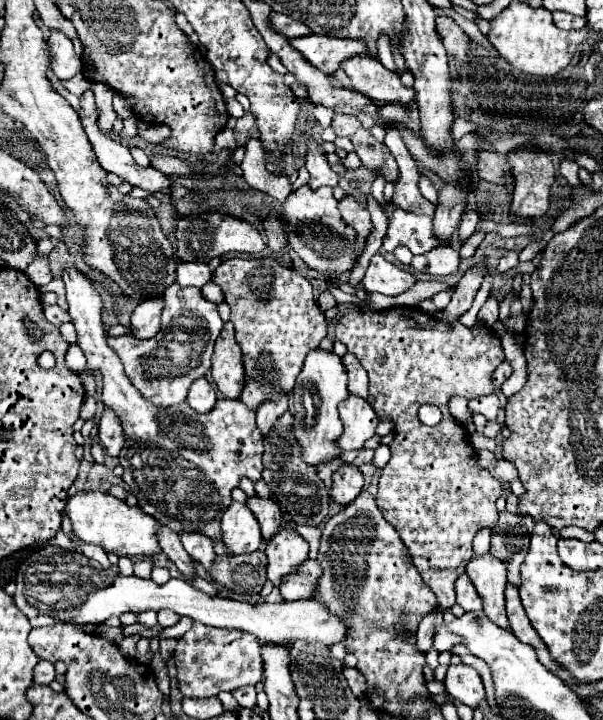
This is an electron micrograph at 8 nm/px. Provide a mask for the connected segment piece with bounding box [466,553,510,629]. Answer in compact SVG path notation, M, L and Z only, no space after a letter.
M490 553L470 559L466 567L468 577L472 579L482 603L486 617L502 629L508 629L508 617L504 609L504 587L506 587L506 567L502 561L494 559Z

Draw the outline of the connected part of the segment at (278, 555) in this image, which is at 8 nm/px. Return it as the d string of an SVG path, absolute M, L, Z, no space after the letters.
M282 531L270 545L266 545L268 557L268 581L274 587L282 585L282 579L294 573L308 559L308 543L296 531Z

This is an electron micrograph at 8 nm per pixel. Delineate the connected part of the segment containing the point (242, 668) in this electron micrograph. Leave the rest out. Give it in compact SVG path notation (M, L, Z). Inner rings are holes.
M198 623L198 631L188 631L178 639L174 649L174 661L178 667L178 689L184 697L214 697L220 691L234 691L244 685L256 685L262 679L260 643L254 635L238 629L218 629Z

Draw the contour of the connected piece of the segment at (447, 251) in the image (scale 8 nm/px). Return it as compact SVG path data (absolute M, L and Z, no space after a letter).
M434 247L424 255L412 259L412 267L418 273L428 273L436 277L446 277L458 269L460 255L454 247Z

